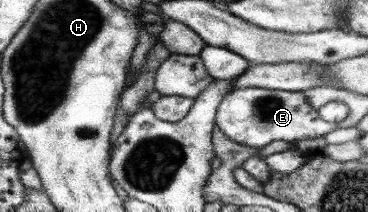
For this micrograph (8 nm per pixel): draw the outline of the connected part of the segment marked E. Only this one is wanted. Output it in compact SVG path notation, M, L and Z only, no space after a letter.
M257 87L231 90L219 104L215 121L217 127L231 141L259 149L277 139L290 142L315 139L339 127L338 123L325 121L319 111L309 105L302 92Z

